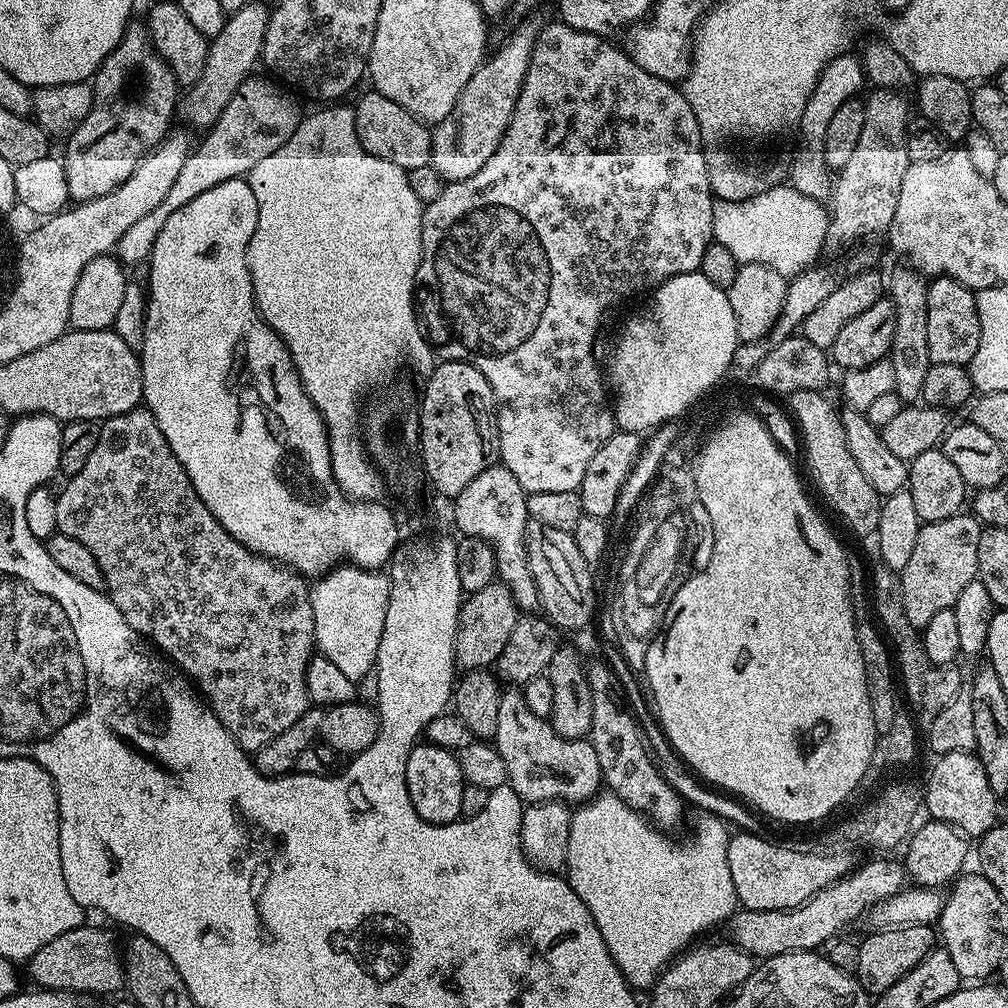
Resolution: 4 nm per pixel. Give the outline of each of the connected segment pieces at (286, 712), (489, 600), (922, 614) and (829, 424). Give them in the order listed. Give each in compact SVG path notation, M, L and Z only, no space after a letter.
M141 406L130 410L126 414L118 414L114 418L103 421L100 424L100 437L98 446L86 458L86 466L78 470L78 474L67 477L65 486L59 490L56 497L57 520L56 527L62 534L70 534L70 538L78 538L90 554L102 566L104 575L104 588L109 600L118 606L122 618L126 618L129 626L136 631L145 641L157 644L159 651L179 671L188 677L189 681L198 689L199 695L206 701L207 707L222 722L222 726L238 742L238 746L249 754L255 754L260 748L266 746L272 739L277 738L284 730L288 730L304 711L310 707L310 693L306 690L306 666L314 655L316 648L316 635L314 634L314 610L312 609L312 594L305 577L298 572L293 572L287 564L269 560L266 556L260 556L252 552L242 542L238 542L233 536L206 510L202 498L194 490L182 462L170 450L166 442L166 434L158 430L158 422L154 414L147 407Z
M494 582L471 593L461 603L460 617L456 619L457 665L464 670L487 669L495 665L496 659L502 654L502 646L506 646L506 638L510 638L510 630L514 630L517 615L516 603L505 584Z
M957 514L929 524L921 523L918 539L914 541L914 550L906 561L904 569L898 573L902 586L902 606L906 606L906 618L910 618L910 626L923 630L926 622L938 614L938 610L953 608L958 602L958 594L971 580L978 576L978 542L982 525L971 514Z
M798 390L793 396L787 397L786 404L800 427L800 436L804 439L804 456L808 459L808 468L825 502L858 535L871 537L878 526L882 497L876 493L874 486L870 486L870 482L866 482L862 470L858 470L858 462L854 462L850 448L846 446L840 412L824 395L823 391Z

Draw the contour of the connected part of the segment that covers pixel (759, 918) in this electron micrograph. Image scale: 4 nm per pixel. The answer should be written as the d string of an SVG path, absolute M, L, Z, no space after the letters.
M872 860L864 864L860 869L849 871L848 875L840 877L832 884L827 884L822 890L815 892L805 904L799 904L797 908L786 910L737 910L732 913L727 921L726 928L732 931L731 943L737 948L747 952L753 958L767 958L786 954L787 952L811 952L827 945L829 940L837 939L843 928L848 928L856 919L863 917L874 905L898 894L905 887L906 873L904 865L896 860Z

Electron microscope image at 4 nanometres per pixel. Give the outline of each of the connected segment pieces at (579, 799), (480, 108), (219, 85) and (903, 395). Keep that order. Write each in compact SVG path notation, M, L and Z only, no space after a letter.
M519 687L501 691L494 746L506 766L507 787L513 788L521 801L528 804L558 800L562 804L579 806L601 791L598 753L591 739L567 740L559 736L548 720L530 714L530 706L526 706L526 698Z
M532 20L518 25L516 33L493 56L491 53L470 82L466 82L454 110L450 110L442 123L435 125L431 165L445 182L465 180L470 174L478 174L478 170L486 166L486 158L498 150L524 85L537 31L538 24Z
M249 2L231 13L222 26L222 34L211 37L206 54L206 66L198 78L198 82L187 89L182 96L182 112L184 120L201 130L208 130L219 115L226 109L226 104L234 97L244 79L253 75L252 68L261 59L264 51L264 35L270 15L269 5Z
M896 262L886 272L886 296L892 301L896 311L894 322L894 342L887 359L894 366L894 391L904 402L916 402L922 397L922 382L926 380L926 370L930 363L926 350L926 294L928 280L924 273L907 262Z

